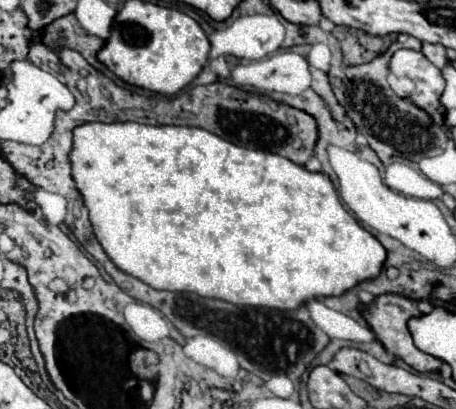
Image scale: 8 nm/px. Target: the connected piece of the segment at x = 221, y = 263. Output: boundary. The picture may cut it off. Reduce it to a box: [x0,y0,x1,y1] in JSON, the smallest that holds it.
[70,122,386,308]

